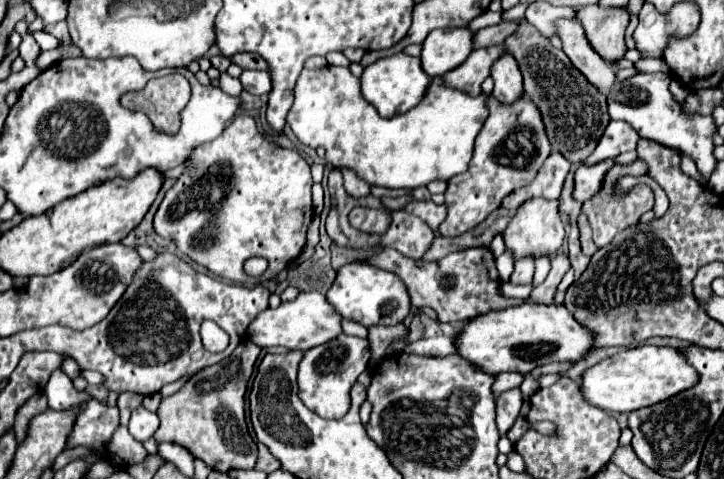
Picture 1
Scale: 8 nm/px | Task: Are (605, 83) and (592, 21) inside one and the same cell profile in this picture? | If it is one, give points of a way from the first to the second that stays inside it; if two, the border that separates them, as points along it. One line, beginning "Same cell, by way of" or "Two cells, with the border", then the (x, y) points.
Two cells, with the border (577, 19), (581, 22), (581, 25), (583, 26), (586, 40), (588, 40), (589, 45), (592, 47), (592, 50), (595, 50), (609, 65), (612, 65)

